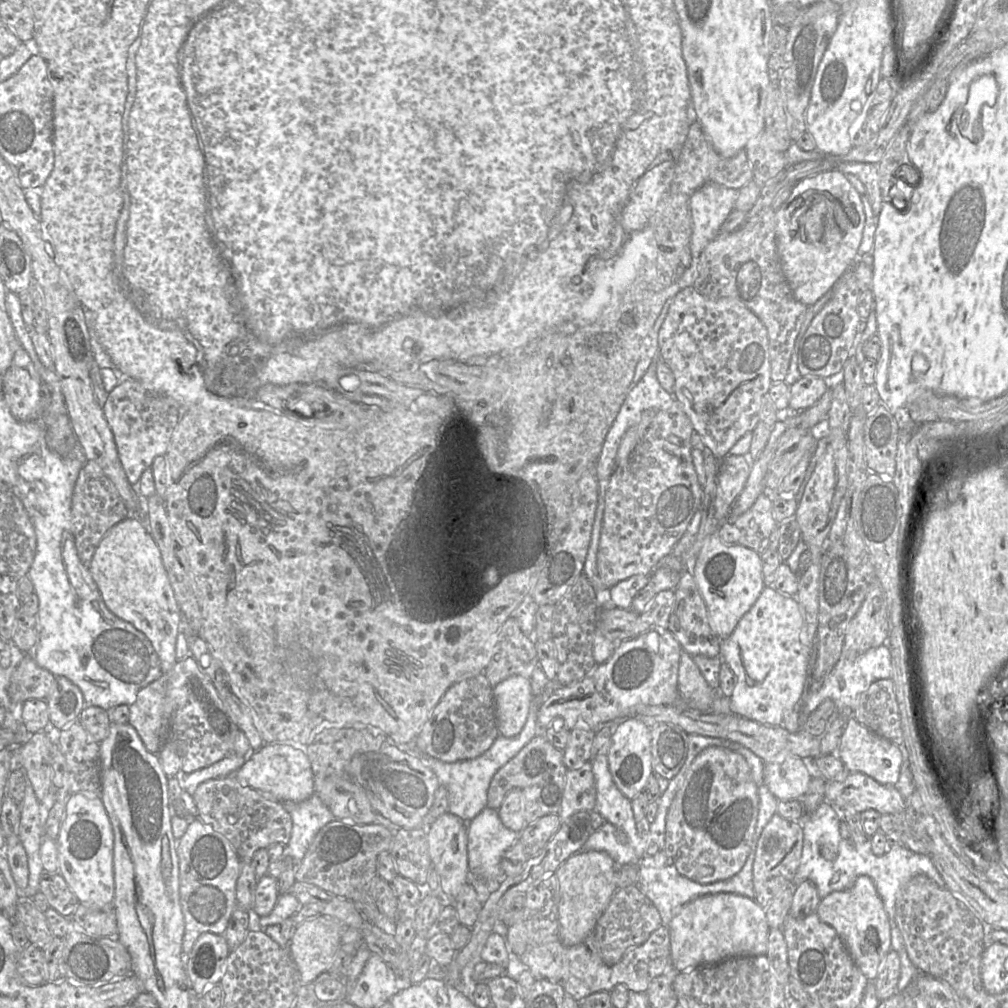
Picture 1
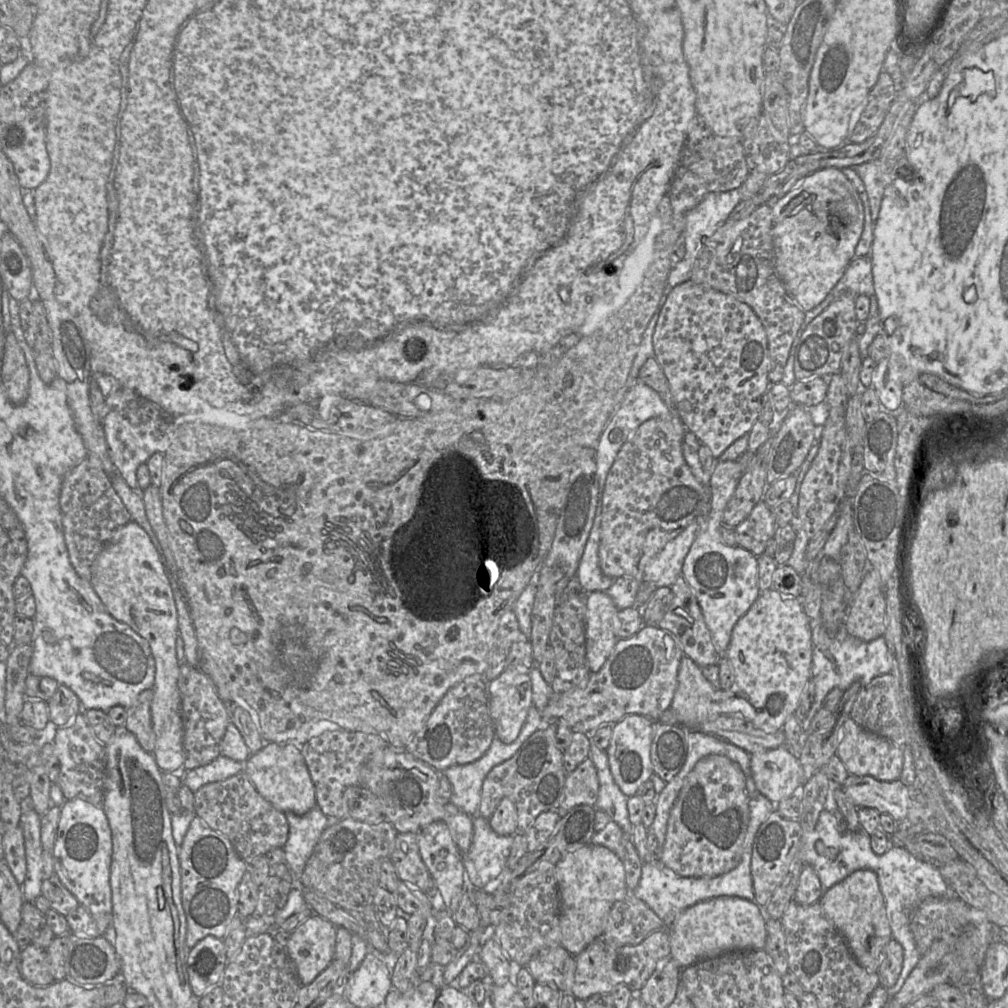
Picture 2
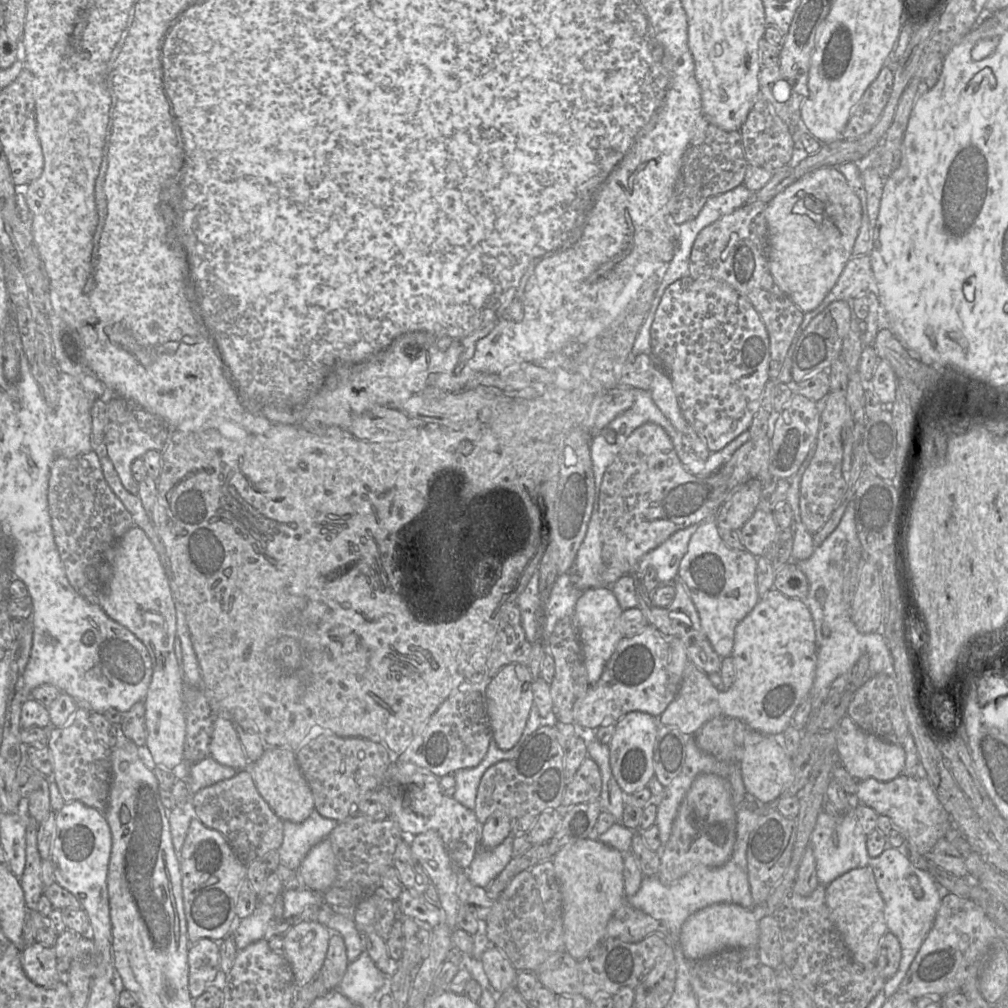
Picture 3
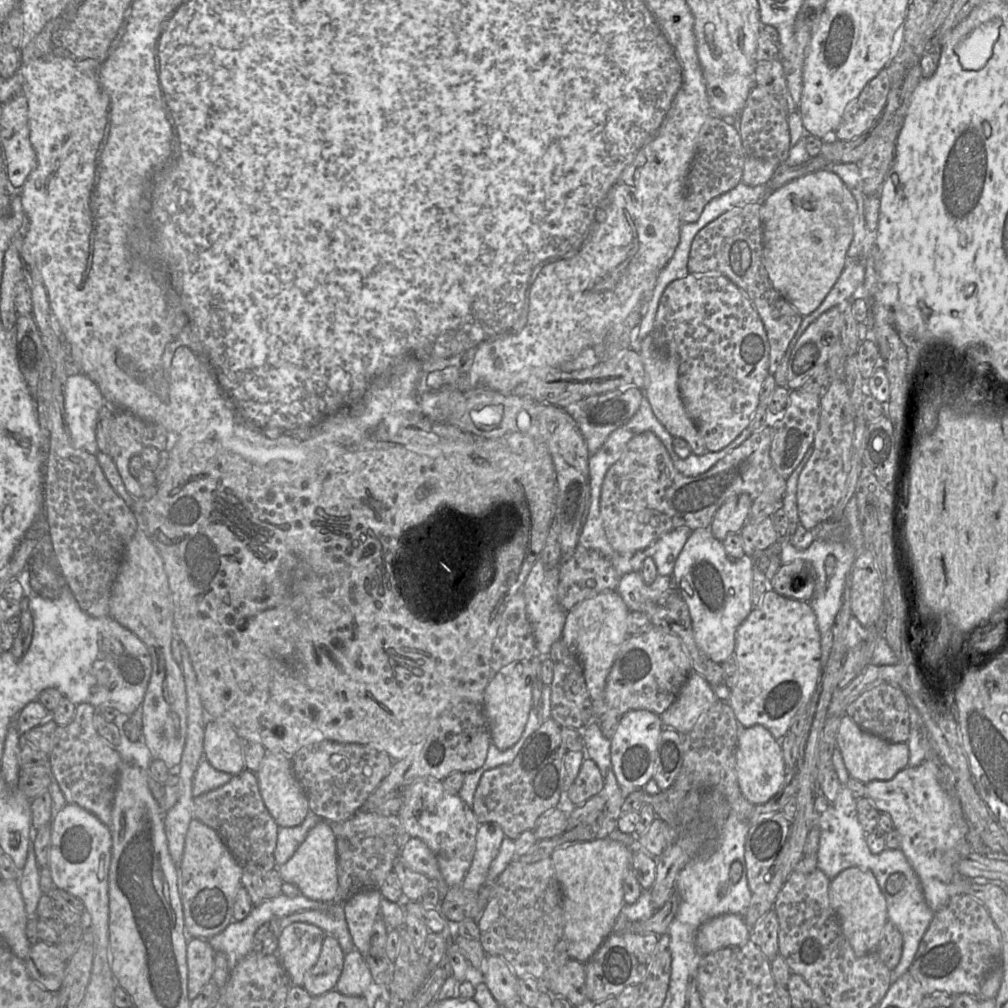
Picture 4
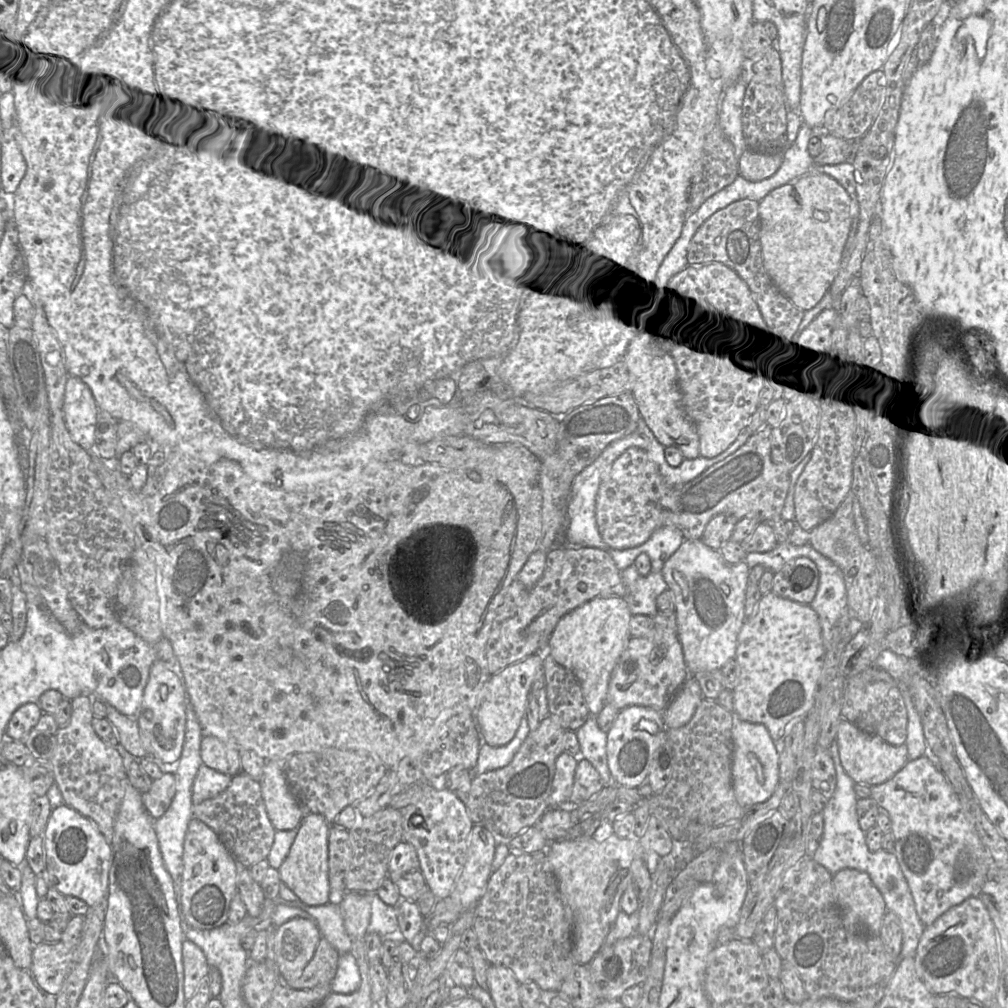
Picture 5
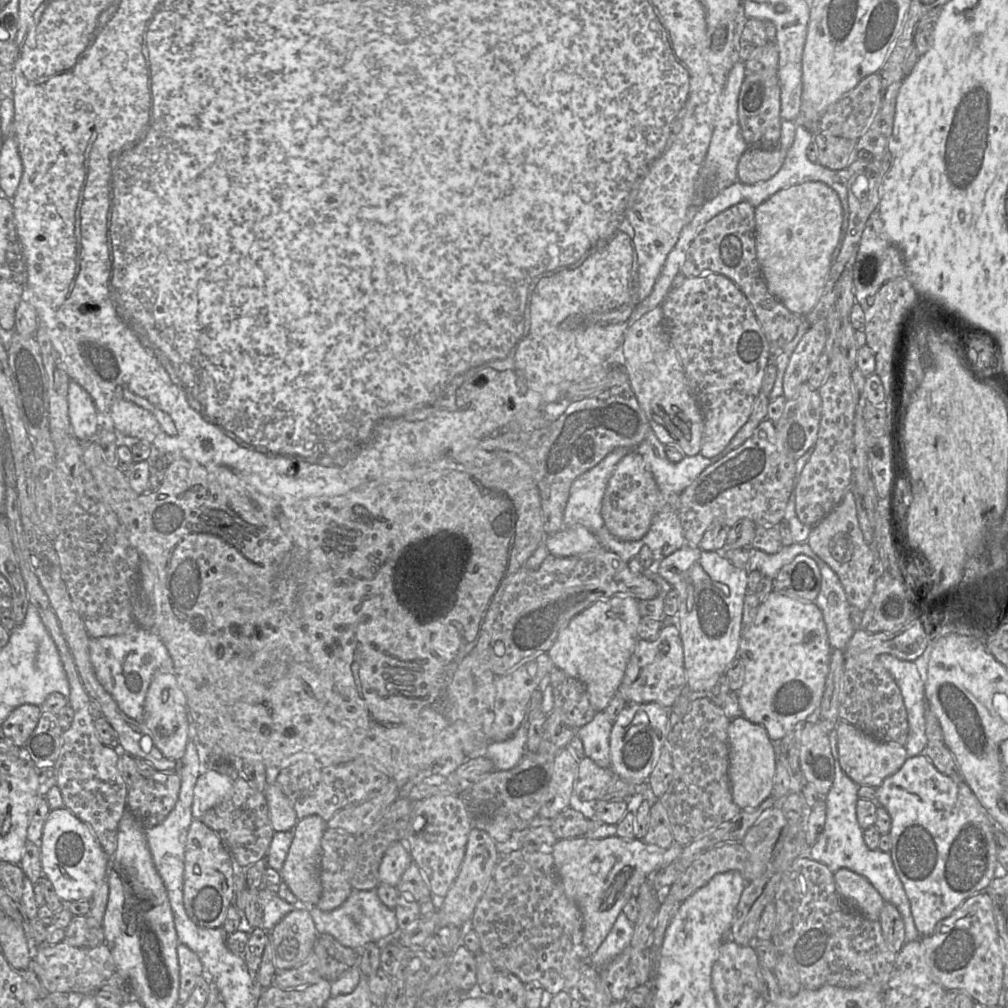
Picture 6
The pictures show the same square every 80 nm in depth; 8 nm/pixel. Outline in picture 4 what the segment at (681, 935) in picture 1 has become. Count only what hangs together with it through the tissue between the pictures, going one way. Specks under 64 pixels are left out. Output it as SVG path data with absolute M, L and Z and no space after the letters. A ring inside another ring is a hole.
M723 914L705 922L696 937L697 950L702 955L713 953L728 946L743 945L750 939L751 929L743 916Z

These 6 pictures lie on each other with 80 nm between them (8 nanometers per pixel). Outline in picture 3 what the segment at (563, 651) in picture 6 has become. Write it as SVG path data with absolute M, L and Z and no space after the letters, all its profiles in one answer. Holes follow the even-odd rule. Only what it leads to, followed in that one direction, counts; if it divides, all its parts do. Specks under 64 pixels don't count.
M599 587L582 591L573 613L574 625L581 644L589 685L600 678L604 667L614 653L622 635L618 629L618 619L623 612L611 587Z

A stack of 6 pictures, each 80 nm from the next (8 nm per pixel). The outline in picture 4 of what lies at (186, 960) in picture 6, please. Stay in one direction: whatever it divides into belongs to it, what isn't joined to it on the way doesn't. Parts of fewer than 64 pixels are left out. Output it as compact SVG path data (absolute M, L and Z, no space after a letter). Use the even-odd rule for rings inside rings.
M190 938L187 943L188 998L194 1000L211 981L215 951L207 939Z

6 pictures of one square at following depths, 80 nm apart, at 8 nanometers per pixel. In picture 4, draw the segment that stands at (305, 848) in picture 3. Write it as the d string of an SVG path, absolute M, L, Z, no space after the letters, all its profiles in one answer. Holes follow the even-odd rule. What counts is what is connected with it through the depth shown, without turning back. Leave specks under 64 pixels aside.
M309 811L304 821L294 827L279 827L277 844L273 852L277 867L286 863L305 840L308 832L322 819Z

